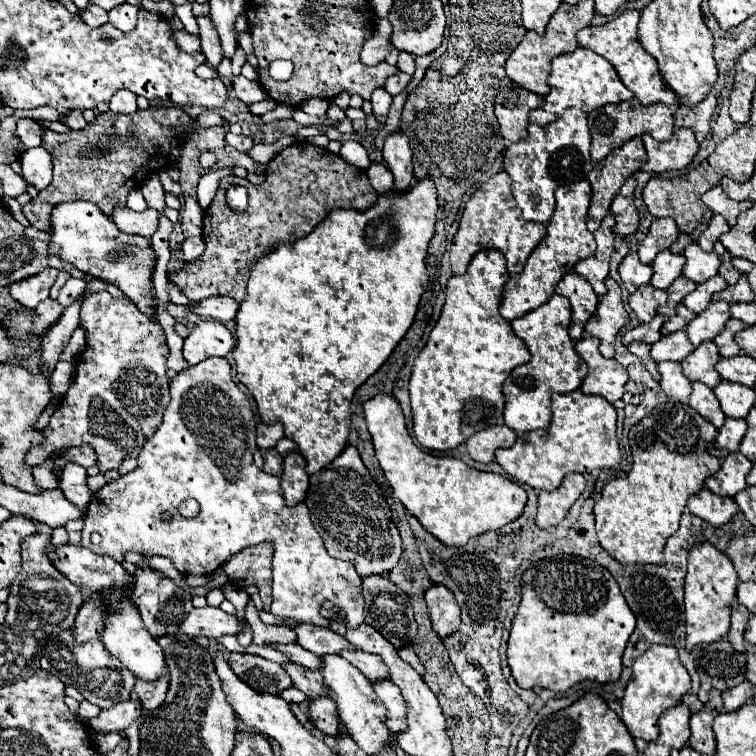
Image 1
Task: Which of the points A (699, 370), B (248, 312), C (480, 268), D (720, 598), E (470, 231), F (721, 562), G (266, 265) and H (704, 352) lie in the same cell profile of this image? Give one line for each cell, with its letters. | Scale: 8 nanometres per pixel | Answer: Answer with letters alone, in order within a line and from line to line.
A H
B G
C
D F
E

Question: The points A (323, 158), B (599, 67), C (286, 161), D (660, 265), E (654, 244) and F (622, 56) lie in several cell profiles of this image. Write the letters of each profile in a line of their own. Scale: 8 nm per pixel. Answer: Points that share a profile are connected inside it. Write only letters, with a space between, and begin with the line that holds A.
A C
B
D
E
F

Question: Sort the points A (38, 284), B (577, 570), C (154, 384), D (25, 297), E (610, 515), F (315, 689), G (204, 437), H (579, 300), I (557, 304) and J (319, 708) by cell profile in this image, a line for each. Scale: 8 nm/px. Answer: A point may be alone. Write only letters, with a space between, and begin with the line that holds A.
A D
B
C
E
F
G
H
I
J

